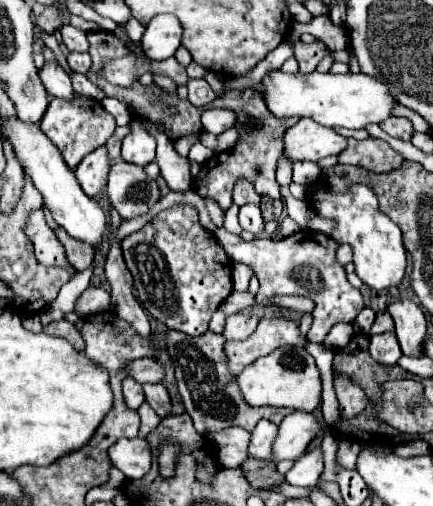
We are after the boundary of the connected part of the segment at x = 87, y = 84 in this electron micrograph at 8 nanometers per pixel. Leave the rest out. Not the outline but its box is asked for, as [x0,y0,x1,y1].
[70,72,105,101]

